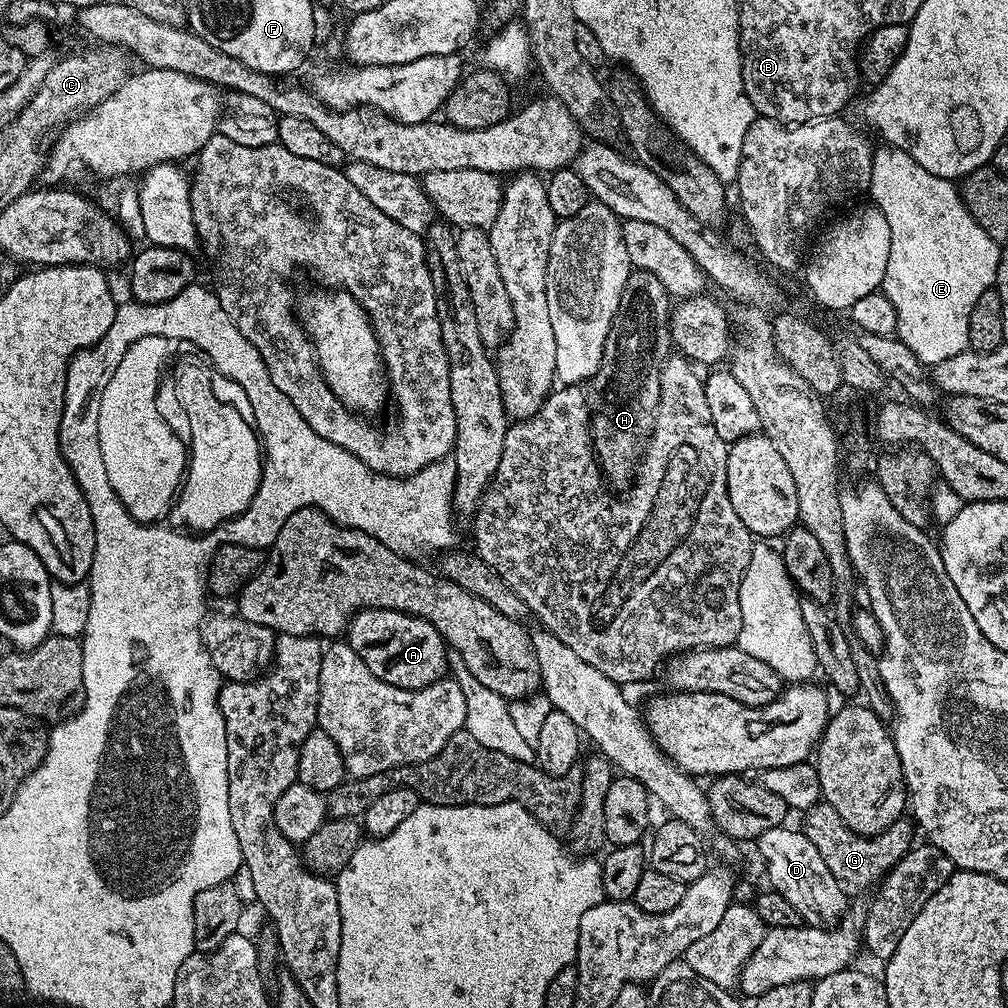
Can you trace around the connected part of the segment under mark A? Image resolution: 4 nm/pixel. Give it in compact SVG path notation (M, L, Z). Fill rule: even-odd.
M364 608L353 616L346 629L346 643L366 662L366 670L390 686L418 690L445 679L450 648L438 630L420 616L389 608Z

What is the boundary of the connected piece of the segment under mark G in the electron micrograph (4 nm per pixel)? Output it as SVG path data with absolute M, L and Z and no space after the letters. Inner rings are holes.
M823 802L815 804L813 808L807 809L803 816L804 836L810 838L810 842L814 842L818 854L822 854L826 866L830 866L830 874L834 874L834 878L849 894L860 892L863 888L871 889L877 882L883 881L888 875L889 868L893 868L914 844L914 839L912 840L914 824L908 818L896 820L877 836L860 836L854 830L850 830L850 826L842 822L842 818L838 818L838 810L834 810L834 806L829 804Z

